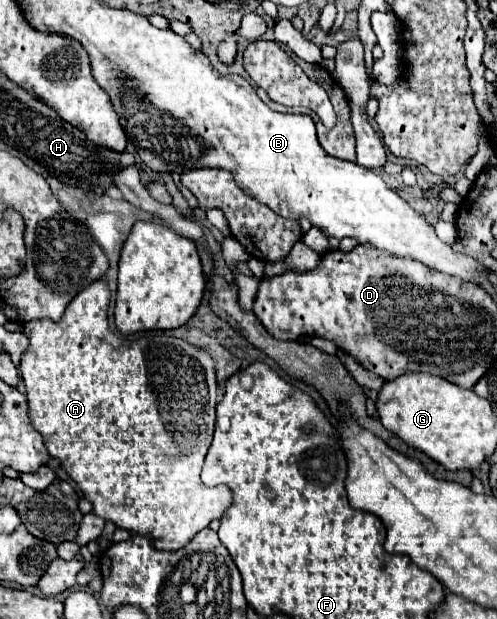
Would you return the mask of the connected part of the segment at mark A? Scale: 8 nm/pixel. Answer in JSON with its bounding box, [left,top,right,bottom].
[21,281,233,551]

